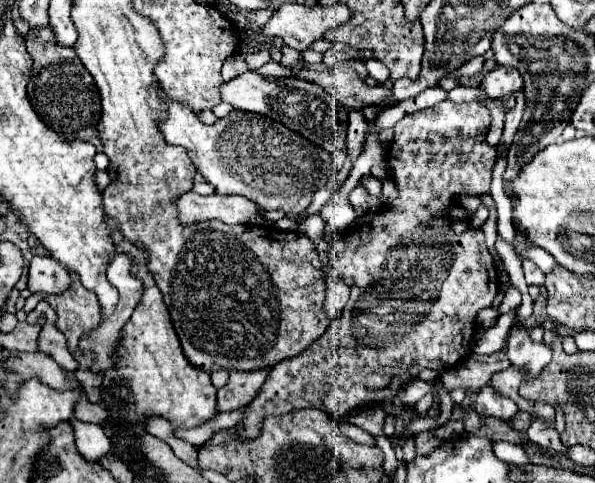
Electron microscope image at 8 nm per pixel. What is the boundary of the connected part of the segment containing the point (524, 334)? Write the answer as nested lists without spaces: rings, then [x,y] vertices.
[[[518,315],[514,317],[514,327],[510,329],[506,345],[508,359],[512,365],[528,369],[528,379],[534,379],[552,359],[552,349],[544,343],[532,341],[530,331],[518,323]]]

